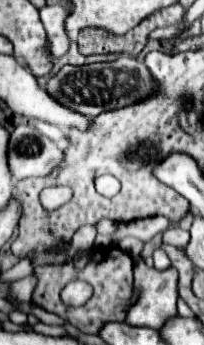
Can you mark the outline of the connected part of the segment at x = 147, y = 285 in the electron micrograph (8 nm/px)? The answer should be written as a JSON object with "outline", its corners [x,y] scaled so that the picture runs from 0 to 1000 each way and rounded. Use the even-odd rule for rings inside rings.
{"outline":[[[696,751],[657,757],[657,826],[686,838],[686,867],[627,901],[627,942],[706,942],[794,954],[824,925],[873,919],[863,901],[863,820],[873,791],[833,774],[814,786],[765,786],[755,774],[716,774]]]}

